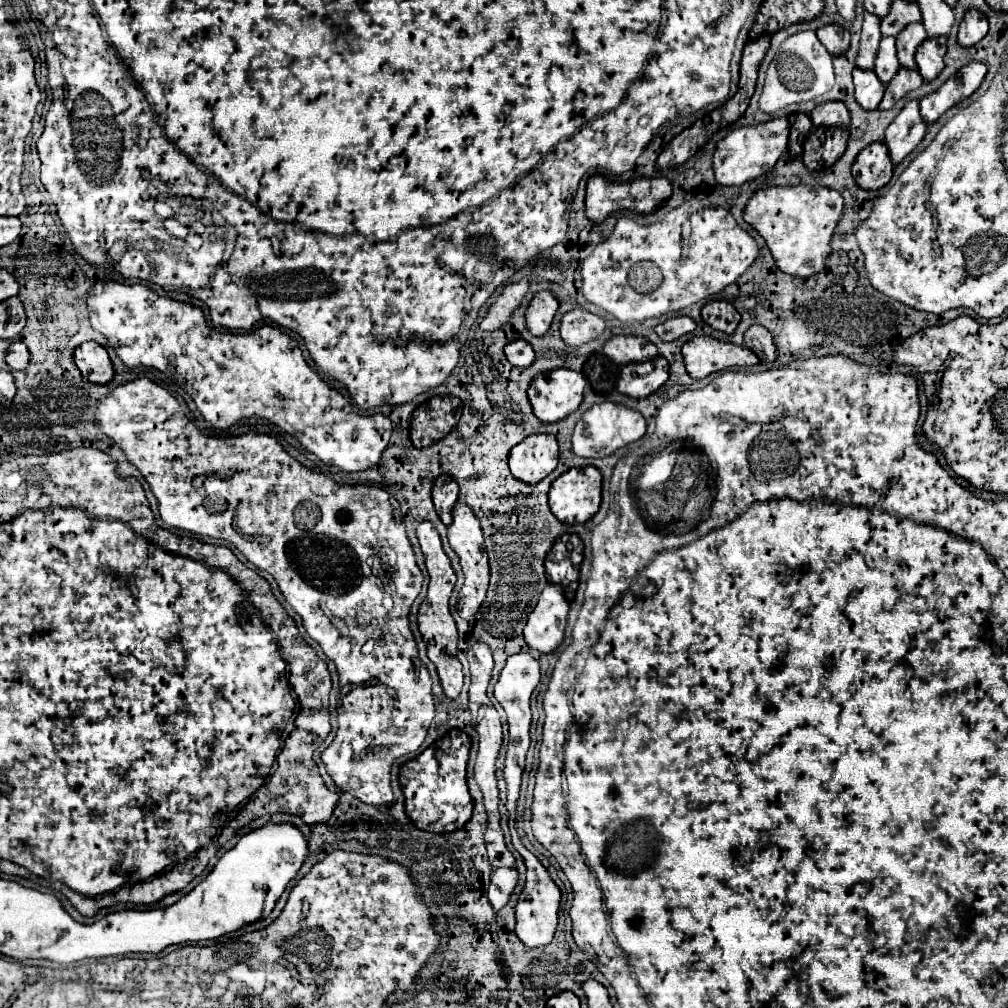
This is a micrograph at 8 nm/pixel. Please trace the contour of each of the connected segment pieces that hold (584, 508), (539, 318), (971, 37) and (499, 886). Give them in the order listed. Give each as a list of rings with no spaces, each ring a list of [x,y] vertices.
[[[582,466],[582,468],[570,468],[568,472],[564,472],[560,478],[556,478],[550,486],[548,492],[548,500],[550,500],[550,510],[552,514],[568,526],[574,524],[584,524],[588,522],[600,508],[600,500],[602,500],[602,476],[594,466]]]
[[[540,292],[532,298],[526,310],[526,326],[534,336],[544,336],[548,332],[554,316],[558,312],[558,300],[550,292]]]
[[[968,10],[958,28],[958,44],[964,48],[974,46],[986,36],[986,32],[988,32],[986,16],[978,10]]]
[[[496,868],[492,874],[492,882],[488,886],[488,898],[494,910],[502,910],[508,900],[512,890],[518,884],[518,872],[514,868]]]

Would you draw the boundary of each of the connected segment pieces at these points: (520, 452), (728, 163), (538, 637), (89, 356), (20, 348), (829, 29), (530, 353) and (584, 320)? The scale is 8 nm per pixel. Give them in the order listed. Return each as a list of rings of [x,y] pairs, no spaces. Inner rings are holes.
[[[552,434],[524,438],[510,452],[510,472],[524,484],[538,484],[558,464],[558,442]]]
[[[776,118],[766,124],[746,126],[746,128],[730,132],[726,138],[722,138],[716,144],[716,152],[712,158],[716,180],[724,186],[742,186],[750,180],[764,176],[768,170],[776,166],[782,152],[786,152],[788,134],[790,134],[790,124],[786,118]]]
[[[546,586],[524,626],[524,640],[540,654],[552,654],[564,640],[568,600],[560,586]]]
[[[84,342],[74,352],[74,362],[82,378],[92,384],[110,384],[114,380],[114,366],[108,352],[96,342]]]
[[[14,342],[8,352],[6,352],[6,362],[12,370],[24,370],[28,368],[28,362],[30,362],[30,354],[26,350],[26,346],[22,342]]]
[[[828,24],[828,26],[818,28],[816,34],[818,34],[818,40],[824,44],[824,48],[826,48],[832,56],[844,54],[844,52],[850,48],[850,32],[848,32],[844,26]]]
[[[516,340],[516,342],[508,344],[504,348],[504,354],[516,368],[528,368],[528,364],[532,364],[532,360],[536,360],[536,354],[526,340]]]
[[[572,310],[562,318],[560,334],[568,346],[580,346],[602,336],[606,324],[600,316],[586,310]]]

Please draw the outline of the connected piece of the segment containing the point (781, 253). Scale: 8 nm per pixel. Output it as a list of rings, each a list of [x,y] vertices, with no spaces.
[[[772,186],[758,190],[744,210],[744,220],[766,240],[778,268],[786,274],[798,278],[810,278],[826,268],[826,260],[830,256],[830,242],[832,234],[844,216],[844,200],[836,190],[822,188],[822,186]]]

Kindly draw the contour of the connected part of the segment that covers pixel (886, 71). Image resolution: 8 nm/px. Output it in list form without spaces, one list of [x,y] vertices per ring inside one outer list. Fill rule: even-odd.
[[[884,36],[880,40],[880,50],[876,56],[876,66],[874,72],[880,78],[882,84],[888,84],[892,80],[892,76],[900,70],[900,62],[896,58],[896,44],[892,36]]]

